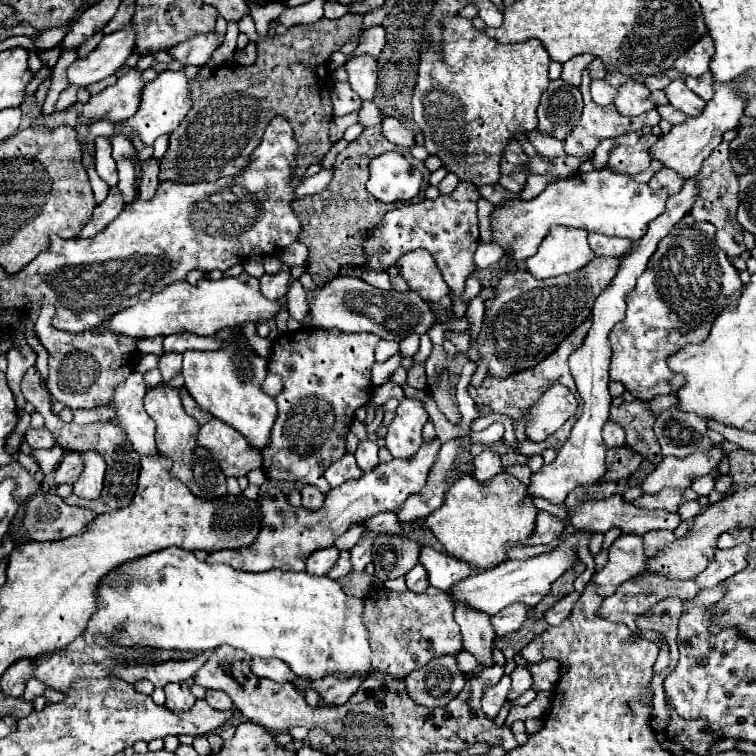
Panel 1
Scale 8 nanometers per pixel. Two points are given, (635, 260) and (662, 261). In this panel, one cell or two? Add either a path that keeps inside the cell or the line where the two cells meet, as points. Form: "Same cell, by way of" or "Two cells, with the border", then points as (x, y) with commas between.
Two cells, with the border (626, 299), (628, 293), (634, 290), (638, 277), (645, 273), (648, 261), (656, 252), (658, 243), (677, 225)

